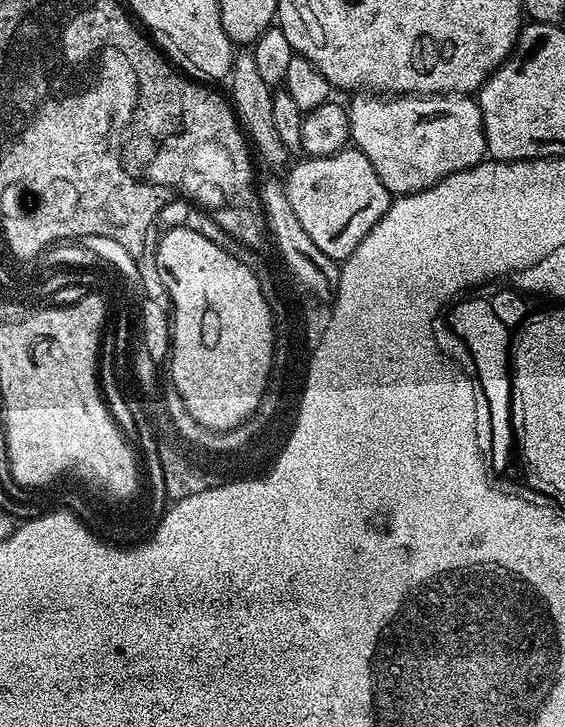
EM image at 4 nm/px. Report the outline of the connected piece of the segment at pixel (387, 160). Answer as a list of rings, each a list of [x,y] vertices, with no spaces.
[[[356,94],[347,101],[351,143],[374,166],[374,174],[382,178],[382,186],[393,197],[409,196],[426,190],[450,174],[458,174],[467,168],[479,168],[488,156],[488,143],[482,122],[479,103],[468,94]]]

